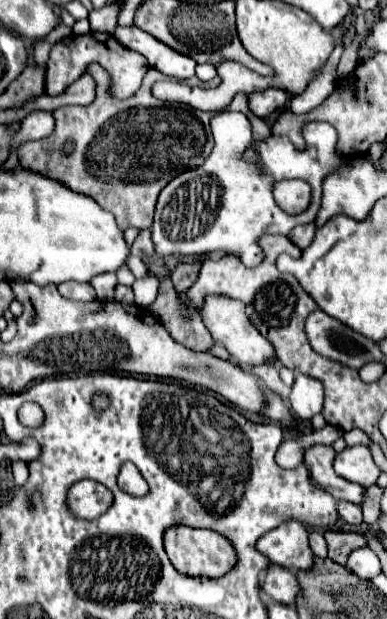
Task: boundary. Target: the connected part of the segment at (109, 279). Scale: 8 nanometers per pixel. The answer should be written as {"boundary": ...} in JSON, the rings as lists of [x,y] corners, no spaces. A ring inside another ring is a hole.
{"boundary":[[[114,272],[100,274],[100,276],[92,278],[90,284],[96,288],[98,300],[114,300],[114,286],[116,286],[116,274]]]}

